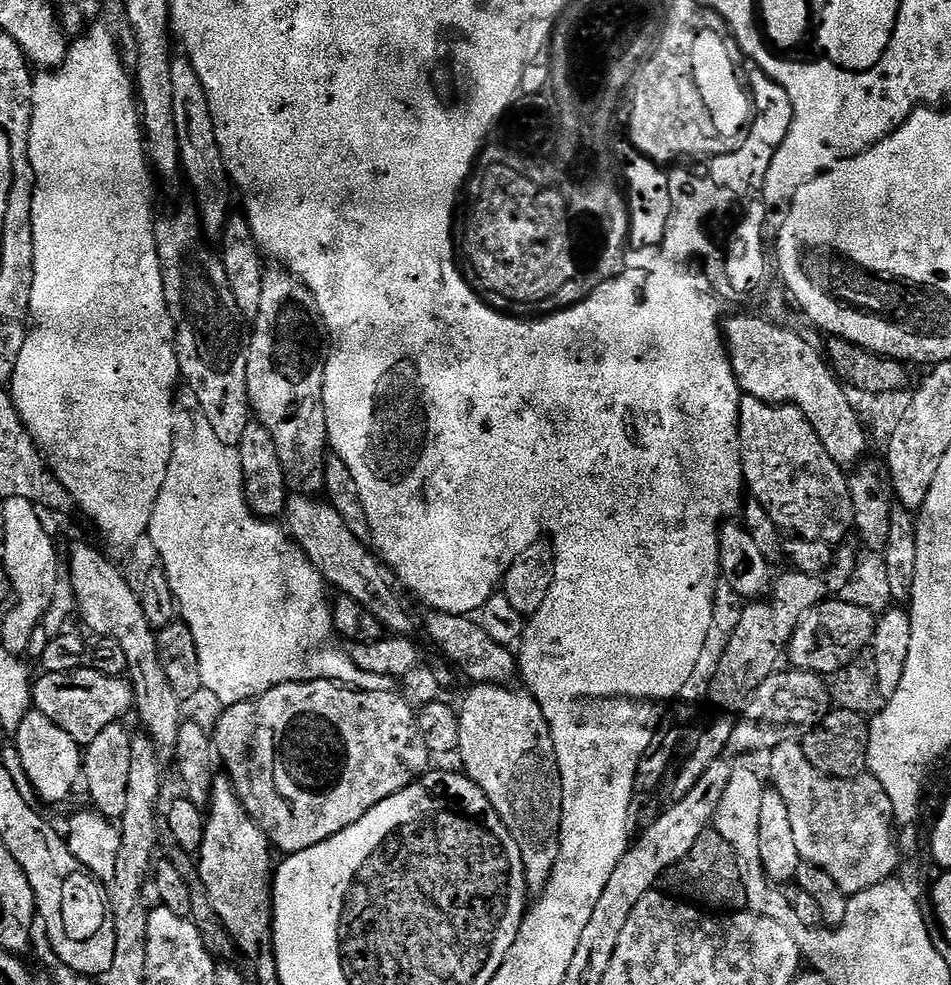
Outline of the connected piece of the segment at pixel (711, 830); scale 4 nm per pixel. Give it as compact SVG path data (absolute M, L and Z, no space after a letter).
M712 826L698 834L698 842L694 842L690 854L667 868L658 884L667 895L712 914L731 914L748 908L748 891L736 849Z

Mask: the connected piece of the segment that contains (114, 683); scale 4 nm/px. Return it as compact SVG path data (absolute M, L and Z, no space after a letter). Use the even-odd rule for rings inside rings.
M81 666L66 673L44 672L40 677L37 675L32 685L32 703L35 711L50 718L50 722L54 722L62 730L66 730L66 734L70 734L70 738L74 738L81 746L87 746L94 738L98 738L98 734L102 734L106 726L123 721L123 716L127 712L131 713L134 708L132 689L127 679L119 676L108 677L96 672L91 666Z

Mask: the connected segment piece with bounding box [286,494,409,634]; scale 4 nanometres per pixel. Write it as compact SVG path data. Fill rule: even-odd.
M289 495L286 505L287 535L312 563L313 569L319 575L321 572L337 588L337 593L354 598L354 602L373 612L385 629L396 634L407 633L408 616L404 613L399 598L392 593L392 588L388 585L389 577L384 577L379 572L379 568L382 568L381 561L373 555L369 545L361 537L355 536L346 526L346 522L342 522L342 514L338 514L338 510L334 510L332 505L323 499L311 500L308 496L311 495Z

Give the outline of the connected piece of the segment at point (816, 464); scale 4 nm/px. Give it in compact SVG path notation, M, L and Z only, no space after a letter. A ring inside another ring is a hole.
M741 395L739 432L741 470L744 473L744 484L746 485L747 491L750 493L751 499L757 500L761 504L763 510L766 510L766 514L770 516L778 529L791 534L793 537L821 540L831 546L839 545L841 543L839 540L842 539L847 532L851 533L853 531L850 494L848 493L849 477L846 473L844 474L845 469L841 467L841 465L833 462L830 456L826 454L826 450L822 446L818 434L810 426L810 422L806 422L806 418L797 408L795 408L795 406L792 404L767 404L764 400L759 400L753 396Z

